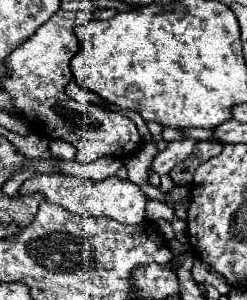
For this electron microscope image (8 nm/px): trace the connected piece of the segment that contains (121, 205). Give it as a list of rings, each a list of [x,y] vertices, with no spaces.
[[[36,174],[28,180],[18,190],[22,196],[40,192],[46,196],[48,202],[62,206],[64,210],[78,214],[78,216],[108,216],[114,220],[120,220],[122,224],[140,224],[146,218],[146,194],[140,190],[140,186],[132,184],[130,180],[120,180],[116,176],[110,176],[102,182],[92,182],[84,180],[78,176],[64,176],[64,174]]]

